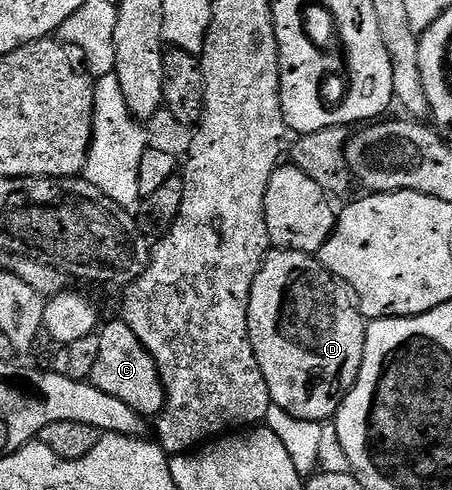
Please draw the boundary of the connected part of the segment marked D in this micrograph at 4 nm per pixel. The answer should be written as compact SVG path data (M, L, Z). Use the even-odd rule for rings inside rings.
M274 248L266 253L259 275L255 275L255 283L251 287L251 295L249 296L249 338L251 339L251 347L253 348L259 371L263 371L263 379L267 379L270 402L278 405L287 415L291 415L295 419L320 423L332 422L341 409L342 403L345 402L345 397L349 393L350 387L357 382L359 367L363 363L366 324L366 318L362 317L360 308L356 300L351 296L350 290L342 282L338 281L333 274L322 267L320 260L314 254L279 248Z

